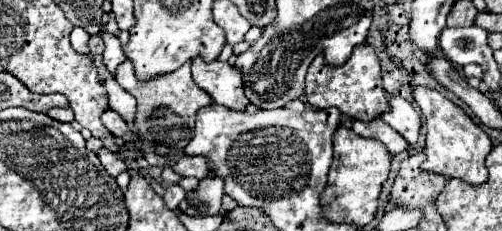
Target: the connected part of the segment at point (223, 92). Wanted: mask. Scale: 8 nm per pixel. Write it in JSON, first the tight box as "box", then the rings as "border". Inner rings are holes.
{"box":[192,59,248,111],"border":[[[204,59],[192,61],[194,81],[212,95],[214,103],[224,105],[234,111],[244,111],[248,107],[248,97],[242,87],[242,73],[230,63],[212,61],[204,63]]]}

